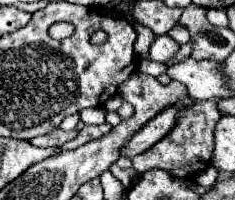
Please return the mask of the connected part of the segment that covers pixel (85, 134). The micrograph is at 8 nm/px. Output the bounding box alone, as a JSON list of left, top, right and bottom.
[61,123,113,151]

